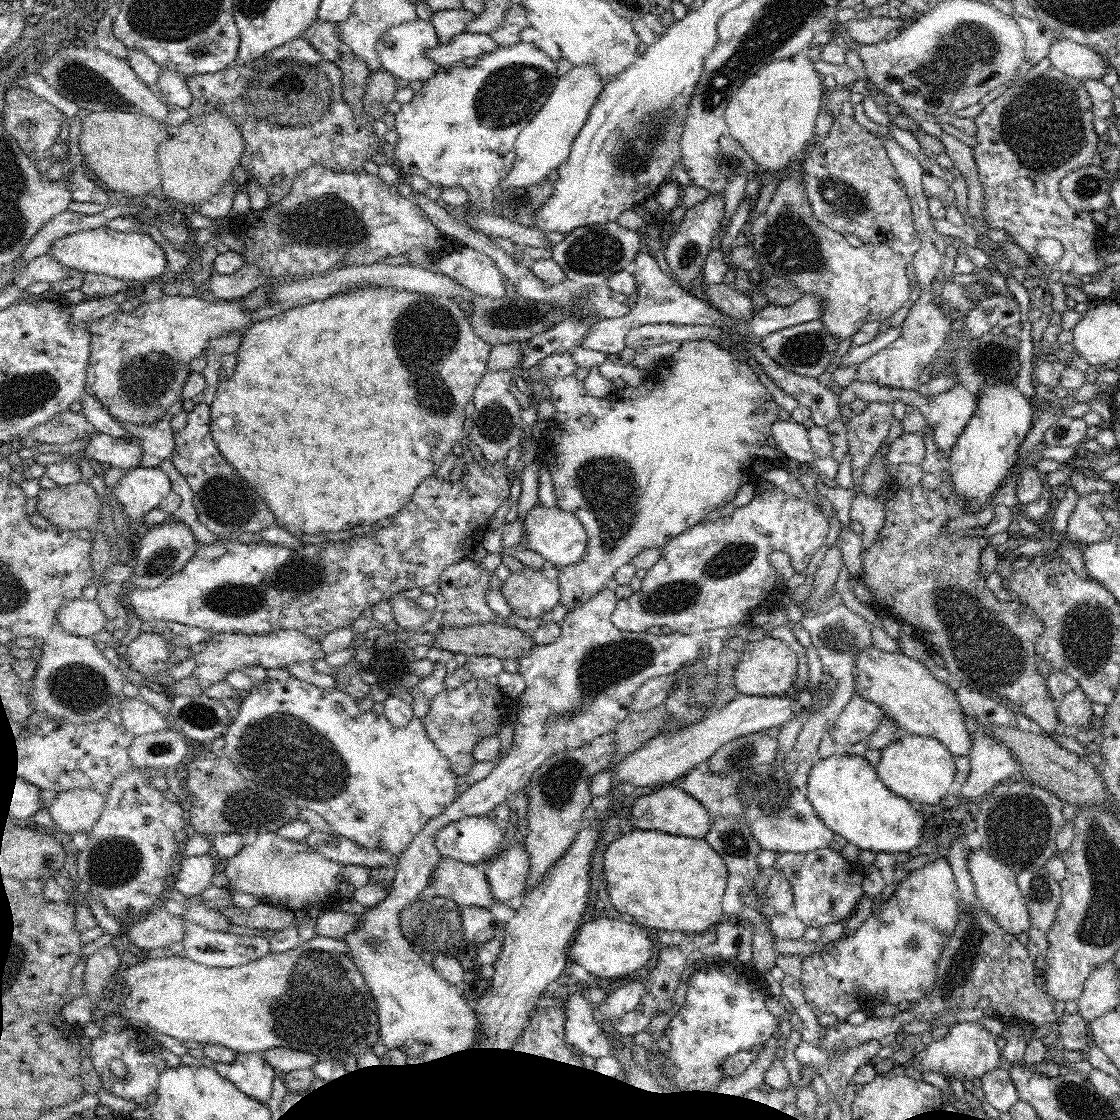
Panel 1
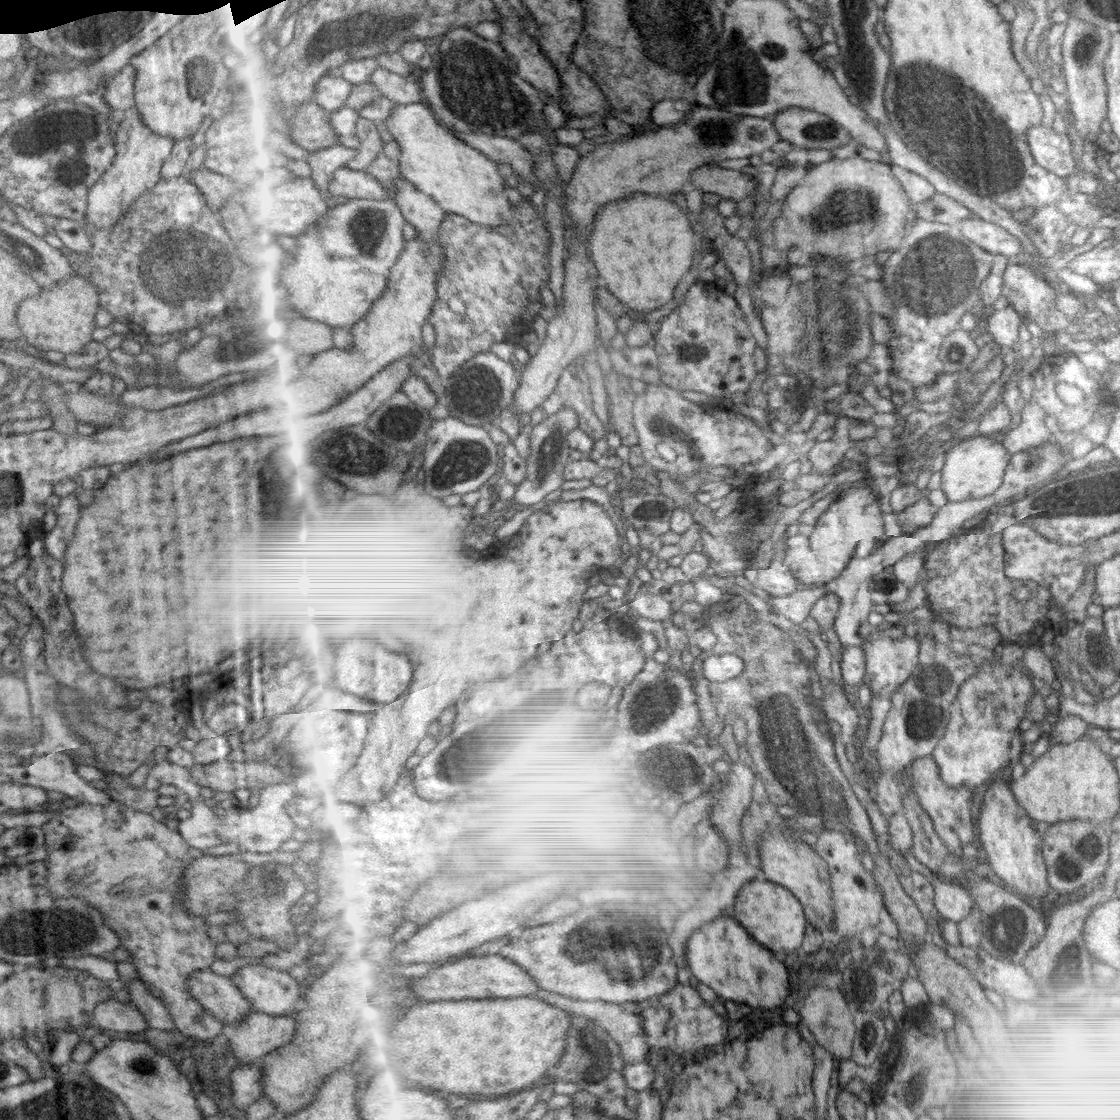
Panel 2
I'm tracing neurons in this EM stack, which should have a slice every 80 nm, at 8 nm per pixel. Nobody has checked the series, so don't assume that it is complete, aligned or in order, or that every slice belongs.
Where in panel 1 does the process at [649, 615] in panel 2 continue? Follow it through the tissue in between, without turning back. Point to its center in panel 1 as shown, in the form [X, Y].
[789, 437]

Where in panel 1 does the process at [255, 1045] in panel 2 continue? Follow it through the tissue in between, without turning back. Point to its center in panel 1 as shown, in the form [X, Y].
[507, 873]

